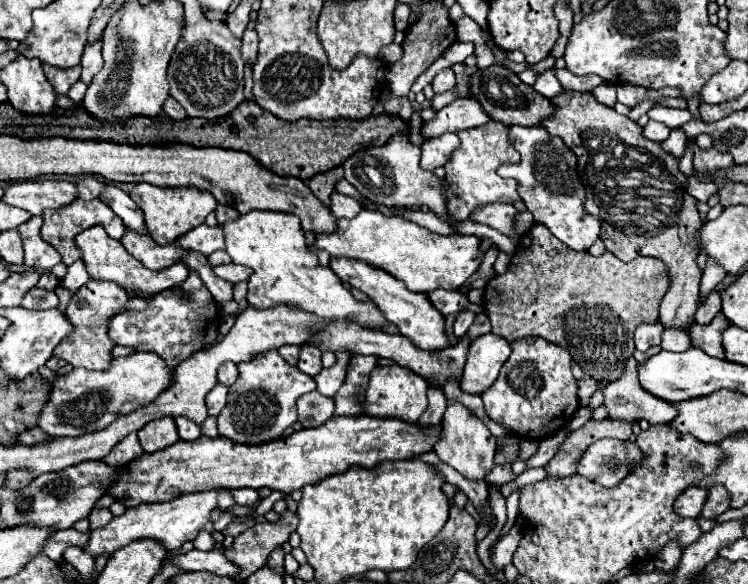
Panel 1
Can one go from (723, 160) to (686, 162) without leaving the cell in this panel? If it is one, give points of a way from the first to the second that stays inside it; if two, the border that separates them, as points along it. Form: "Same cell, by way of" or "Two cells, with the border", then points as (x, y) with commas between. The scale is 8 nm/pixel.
Two cells, with the border (690, 139), (690, 150), (692, 150), (692, 154), (694, 154), (694, 168), (696, 169), (696, 171)

